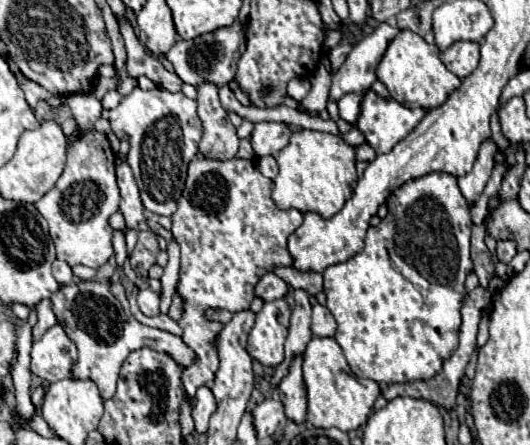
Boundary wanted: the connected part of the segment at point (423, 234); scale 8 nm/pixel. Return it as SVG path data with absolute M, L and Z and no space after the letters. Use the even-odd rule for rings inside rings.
M429 173L393 193L387 199L387 209L389 215L377 227L369 227L367 231L367 251L325 269L327 309L337 319L339 327L335 337L355 377L373 379L377 383L427 381L441 373L443 361L451 357L451 351L455 351L459 341L459 311L467 295L465 277L473 271L469 257L469 237L473 225L469 203L461 195L453 175ZM433 285L439 285L441 291L451 291L451 295L447 295L447 299L445 295L437 295Z

